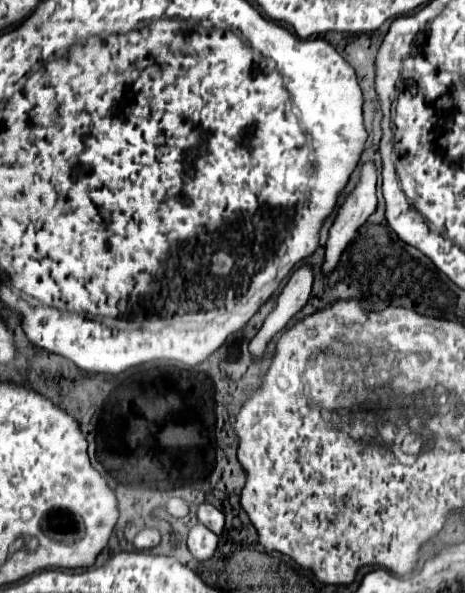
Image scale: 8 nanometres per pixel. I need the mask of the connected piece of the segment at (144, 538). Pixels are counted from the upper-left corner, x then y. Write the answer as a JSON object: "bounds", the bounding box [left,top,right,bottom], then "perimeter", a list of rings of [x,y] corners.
{"bounds":[133,529,161,549],"perimeter":[[[143,529],[133,539],[133,545],[137,549],[151,549],[151,547],[159,545],[159,541],[161,541],[161,533],[157,529]]]}

